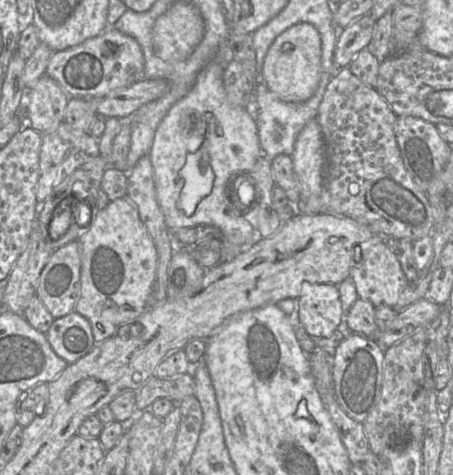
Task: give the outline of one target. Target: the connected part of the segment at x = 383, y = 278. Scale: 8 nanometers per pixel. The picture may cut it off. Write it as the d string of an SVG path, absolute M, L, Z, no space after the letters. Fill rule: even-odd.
M378 236L371 241L363 241L361 246L363 250L360 253L360 261L350 272L358 298L370 302L375 308L394 307L408 283L396 252L393 252Z

